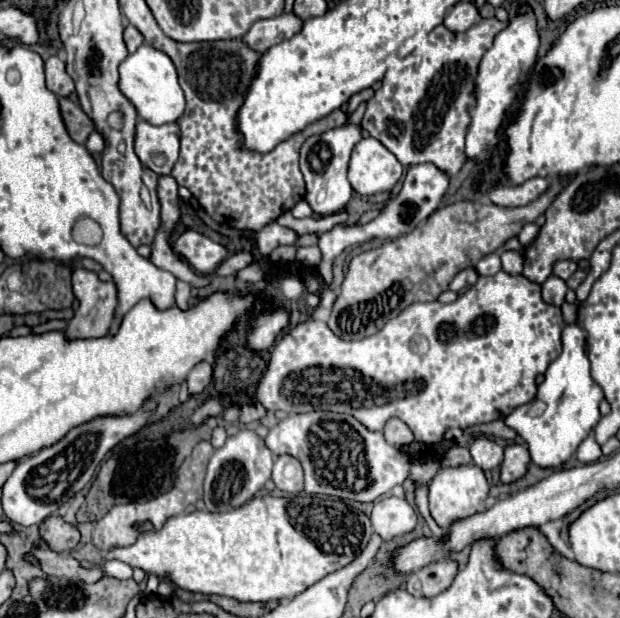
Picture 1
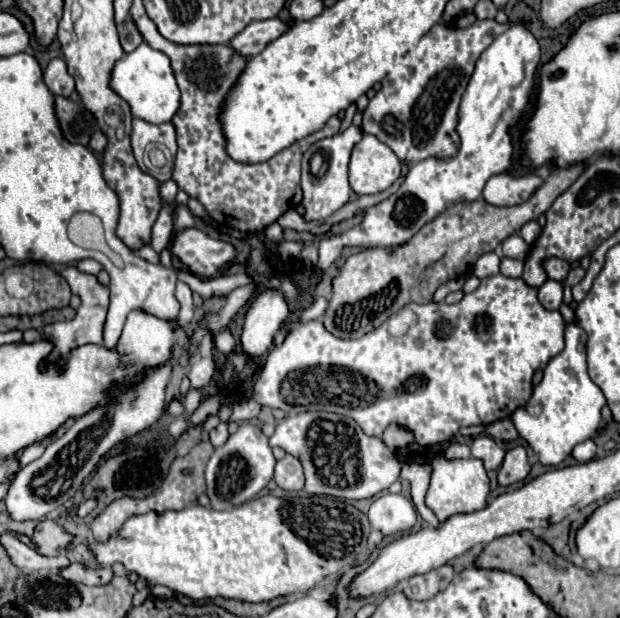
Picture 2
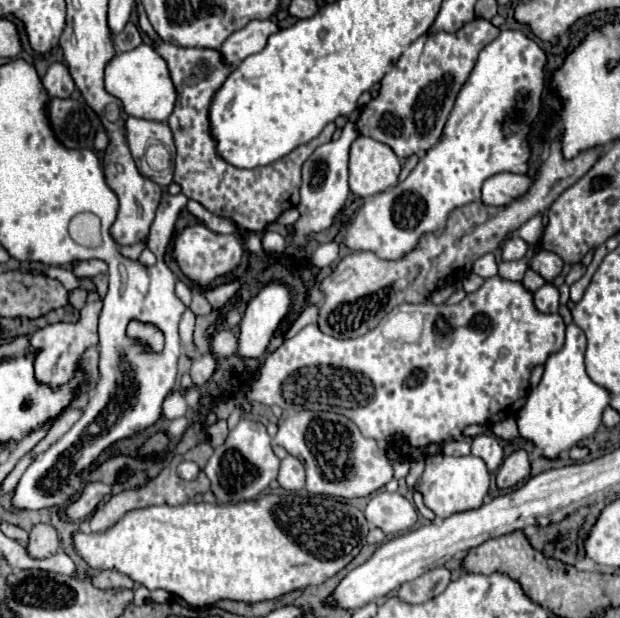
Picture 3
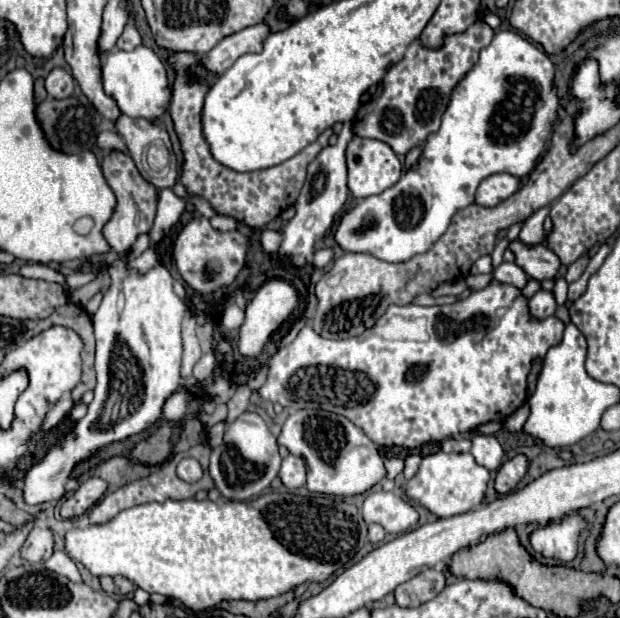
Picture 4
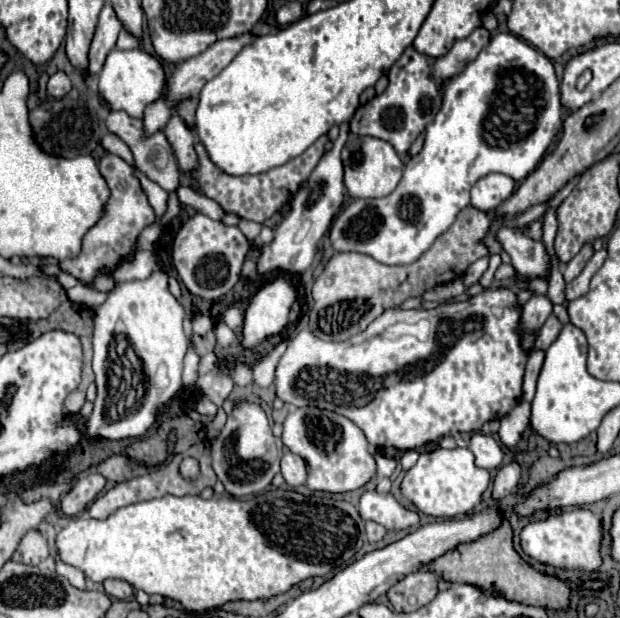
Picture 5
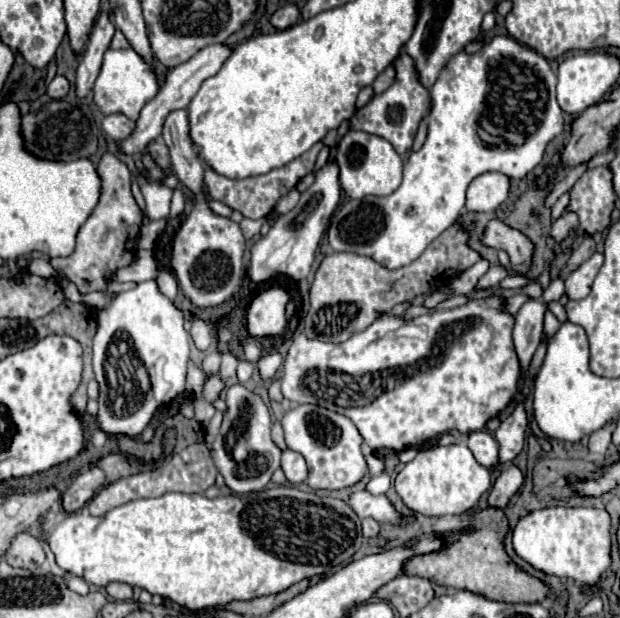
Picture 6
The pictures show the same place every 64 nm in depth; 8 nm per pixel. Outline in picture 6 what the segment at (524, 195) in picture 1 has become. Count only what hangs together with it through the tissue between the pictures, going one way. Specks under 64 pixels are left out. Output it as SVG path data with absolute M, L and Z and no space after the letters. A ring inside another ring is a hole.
M486 172L472 180L466 192L466 208L470 212L496 210L510 192L510 178L500 172Z

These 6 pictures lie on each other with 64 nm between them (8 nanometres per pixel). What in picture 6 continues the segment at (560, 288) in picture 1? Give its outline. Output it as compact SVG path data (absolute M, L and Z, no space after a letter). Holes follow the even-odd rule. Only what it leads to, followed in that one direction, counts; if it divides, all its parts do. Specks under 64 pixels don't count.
M528 300L520 312L516 314L516 324L514 324L514 346L522 364L522 374L520 374L520 388L522 380L526 376L526 368L530 364L532 354L536 352L540 340L542 340L542 324L544 324L544 314L548 306L546 302L540 300Z

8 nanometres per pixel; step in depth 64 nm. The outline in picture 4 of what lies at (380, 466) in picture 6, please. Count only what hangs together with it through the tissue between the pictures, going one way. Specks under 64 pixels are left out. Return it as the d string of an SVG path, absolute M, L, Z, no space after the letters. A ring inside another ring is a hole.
M384 457L384 466L387 471L387 478L394 479L400 472L404 470L404 460L397 457Z

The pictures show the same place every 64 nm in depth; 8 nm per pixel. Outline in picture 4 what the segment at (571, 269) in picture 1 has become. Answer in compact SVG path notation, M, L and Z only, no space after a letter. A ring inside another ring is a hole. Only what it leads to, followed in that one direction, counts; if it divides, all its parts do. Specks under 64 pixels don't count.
M516 240L510 244L510 248L516 254L516 264L522 266L530 278L546 280L546 278L554 278L558 274L560 258L544 244L536 244L536 246L528 248L526 244Z

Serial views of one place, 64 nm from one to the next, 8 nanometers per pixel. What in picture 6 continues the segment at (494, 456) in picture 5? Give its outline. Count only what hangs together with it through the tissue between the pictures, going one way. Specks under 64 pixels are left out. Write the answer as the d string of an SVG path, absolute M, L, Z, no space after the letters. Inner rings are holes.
M478 430L472 432L468 436L468 448L472 450L474 458L478 464L482 464L484 468L494 468L498 464L498 442L494 440L494 436L486 430Z

